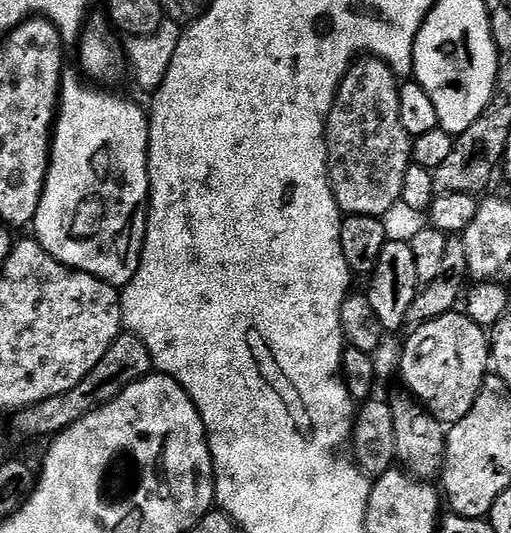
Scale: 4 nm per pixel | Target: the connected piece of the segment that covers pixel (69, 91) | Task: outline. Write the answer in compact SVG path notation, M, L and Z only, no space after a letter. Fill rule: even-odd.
M65 75L60 84L60 107L56 118L56 127L52 134L52 156L48 159L48 177L44 183L44 193L38 206L34 221L35 239L58 262L76 272L85 272L99 280L105 280L113 288L120 290L134 278L140 265L140 255L144 249L144 236L148 233L148 116L132 100L124 96L115 96L112 92L103 92L103 87L93 86L79 75Z

